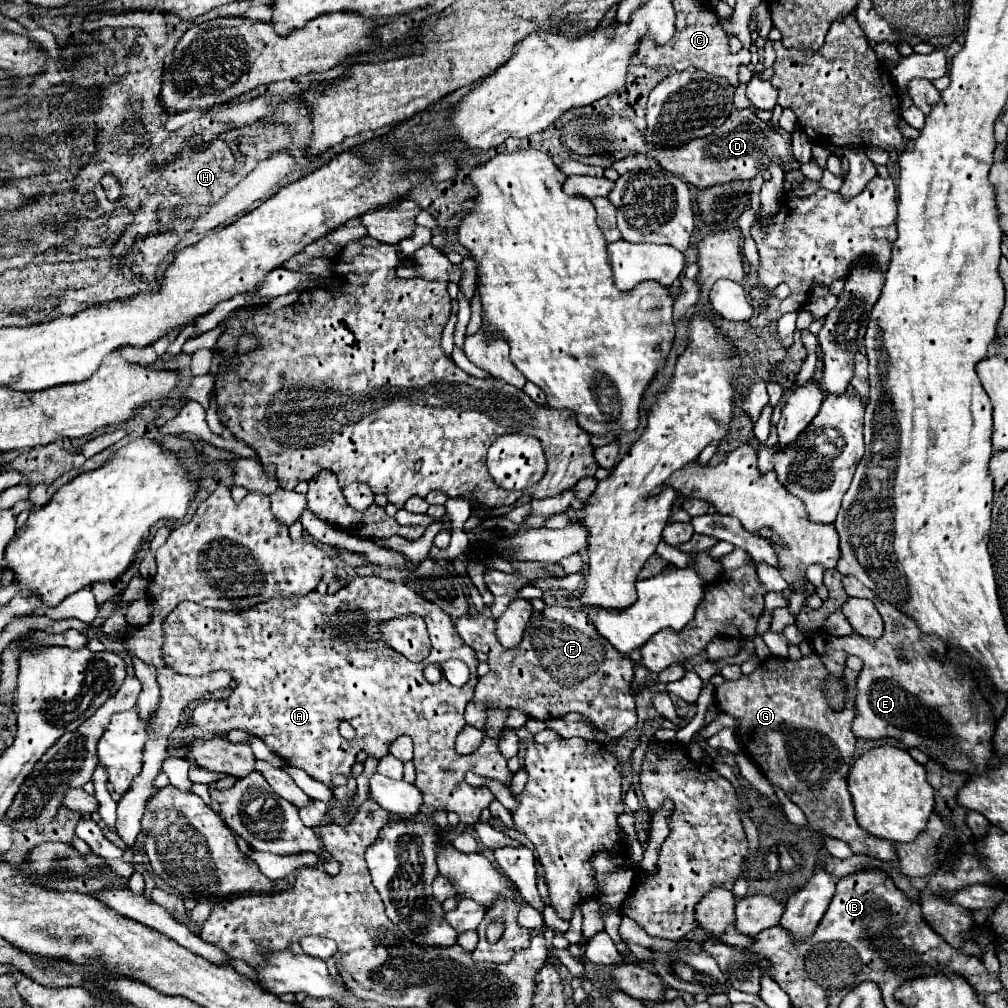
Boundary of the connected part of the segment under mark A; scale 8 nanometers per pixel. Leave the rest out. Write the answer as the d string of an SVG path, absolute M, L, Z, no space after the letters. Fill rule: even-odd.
M373 576L373 578L353 578L353 580L347 582L337 594L309 592L307 596L297 598L297 610L301 610L301 614L305 614L305 618L309 618L309 634L307 634L307 630L299 630L299 626L293 622L293 618L291 618L291 606L289 606L289 602L287 602L285 598L271 598L271 600L259 602L259 604L255 604L255 606L251 606L251 608L245 608L245 610L239 610L239 612L221 612L221 610L213 610L213 608L203 608L203 606L199 606L199 604L195 604L195 602L181 602L181 604L167 616L167 620L163 622L163 630L165 630L163 654L165 654L165 660L167 660L167 666L169 666L169 668L173 668L173 670L180 674L193 677L207 676L212 672L225 668L225 670L229 670L229 672L233 674L233 678L239 682L239 686L233 690L231 698L227 698L227 700L207 700L207 702L203 702L201 706L197 706L197 708L193 710L193 722L195 722L195 726L201 728L203 732L229 732L229 730L233 730L233 728L245 730L245 732L249 732L251 736L261 738L261 740L267 744L267 748L273 750L277 756L281 756L289 766L295 766L295 768L305 770L311 778L323 782L323 784L329 786L329 788L331 788L333 776L337 776L337 774L345 774L345 776L349 776L349 780L353 780L349 768L355 764L355 756L357 756L359 750L365 750L369 756L383 758L383 756L389 752L389 746L391 746L401 734L405 734L405 736L409 736L409 738L413 740L413 744L415 744L415 756L413 756L413 764L415 764L415 768L417 768L415 786L417 786L419 792L423 794L423 812L425 812L425 814L433 814L437 808L445 808L447 812L459 814L461 824L473 826L473 824L479 820L479 814L481 814L485 808L489 808L489 804L495 800L495 796L491 794L489 788L483 788L483 786L481 786L481 788L473 788L473 786L469 786L469 784L465 782L465 774L467 774L467 772L475 772L477 776L501 780L503 784L511 786L511 772L509 772L509 768L507 768L505 758L501 756L501 752L499 752L499 748L497 748L497 736L499 736L499 732L503 730L507 716L505 716L505 712L501 712L501 710L489 710L491 728L489 728L489 736L487 736L487 740L481 744L481 748L479 748L477 752L469 754L469 756L461 756L461 754L455 752L455 738L457 738L457 734L459 734L459 732L463 730L463 726L465 726L465 718L463 718L465 706L467 706L467 702L473 698L473 690L475 690L475 684L477 684L477 664L479 664L479 660L477 660L475 650L469 648L469 646L463 642L463 638L457 634L451 616L449 616L447 612L443 612L437 604L431 604L431 602L427 602L425 598L421 598L419 594L415 594L409 586L403 586L401 582L387 582L387 580L375 578L375 576ZM337 614L349 614L349 626L333 626L333 618L337 618ZM401 614L419 614L419 616L423 616L423 620L425 620L425 624L427 624L427 628L429 628L429 632L431 632L431 644L433 644L431 654L429 654L423 662L419 662L419 664L409 662L405 656L397 654L395 650L391 650L389 646L385 646L385 644L381 642L379 624L381 624L383 620L391 620L391 618L401 616ZM449 658L459 658L459 660L463 660L463 662L469 666L469 670L471 670L469 682L467 682L465 686L457 688L457 686L451 686L451 684L447 682L447 678L443 676L437 684L429 684L429 682L425 680L425 676L423 676L423 670L425 670L429 664L441 666L443 660L449 660ZM341 720L347 720L347 722L355 728L355 732L357 732L357 738L355 738L355 740L349 742L349 740L345 740L345 738L339 736L339 724L335 724L335 722L341 722Z

